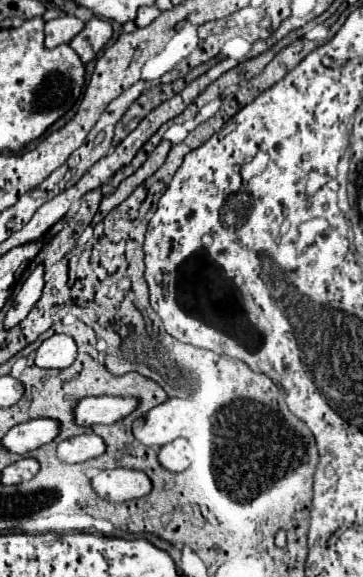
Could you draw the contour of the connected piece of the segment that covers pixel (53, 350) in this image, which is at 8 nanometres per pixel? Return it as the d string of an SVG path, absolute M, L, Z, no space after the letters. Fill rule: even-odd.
M55 334L47 338L35 352L35 364L41 368L69 368L77 358L75 340L67 334Z

